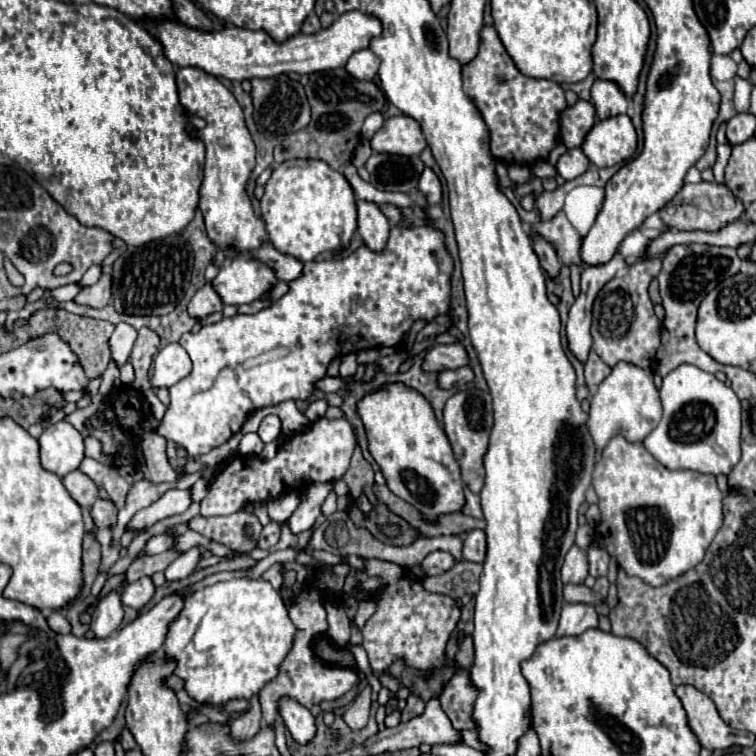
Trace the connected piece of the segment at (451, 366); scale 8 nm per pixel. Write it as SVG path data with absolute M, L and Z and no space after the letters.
M433 344L427 350L427 356L423 360L423 370L425 372L441 372L441 370L455 370L461 366L467 366L469 358L467 352L461 344Z

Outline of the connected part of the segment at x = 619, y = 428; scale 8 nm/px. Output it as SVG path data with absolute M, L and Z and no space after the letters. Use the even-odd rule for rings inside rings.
M619 362L611 370L611 374L597 386L597 392L591 398L591 410L587 420L589 434L597 450L603 450L607 442L617 434L621 434L627 442L643 442L643 438L659 424L661 404L659 404L659 392L651 376L653 376L651 370Z

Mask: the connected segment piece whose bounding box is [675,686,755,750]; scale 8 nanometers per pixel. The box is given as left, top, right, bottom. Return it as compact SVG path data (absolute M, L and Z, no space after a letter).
M677 686L675 694L683 702L689 716L689 724L699 738L699 744L707 750L727 750L733 746L749 748L755 744L755 736L747 730L731 728L717 712L713 700L693 686Z

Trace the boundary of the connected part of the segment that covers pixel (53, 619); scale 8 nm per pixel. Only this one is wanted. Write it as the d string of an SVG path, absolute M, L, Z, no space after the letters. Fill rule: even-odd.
M51 612L47 620L49 620L49 626L55 632L59 632L59 634L69 634L71 632L71 624L69 624L69 620L61 612Z

